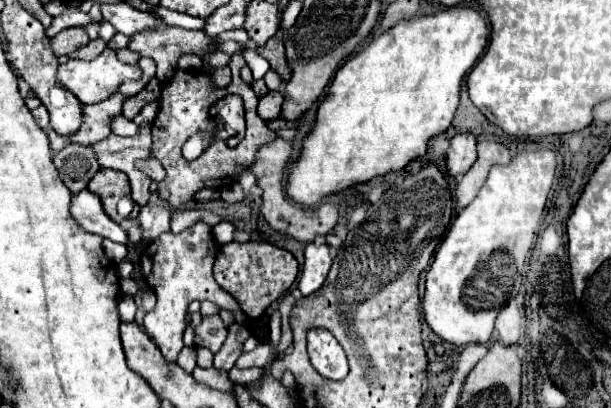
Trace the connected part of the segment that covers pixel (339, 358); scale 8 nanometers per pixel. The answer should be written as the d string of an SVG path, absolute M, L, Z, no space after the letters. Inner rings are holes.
M324 328L308 330L308 356L312 366L330 380L342 380L348 374L348 362L342 346ZM336 376L336 378L332 378Z

